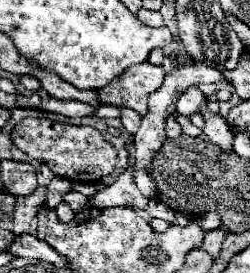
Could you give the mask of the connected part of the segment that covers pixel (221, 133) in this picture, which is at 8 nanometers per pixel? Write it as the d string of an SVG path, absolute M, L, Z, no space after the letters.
M201 103L199 113L201 113L203 119L205 119L203 135L205 135L209 141L217 143L221 149L231 151L231 147L233 147L233 145L231 145L231 143L233 143L233 131L231 131L231 127L227 125L227 121L225 121L221 115L211 113L211 111L207 109L207 103Z

